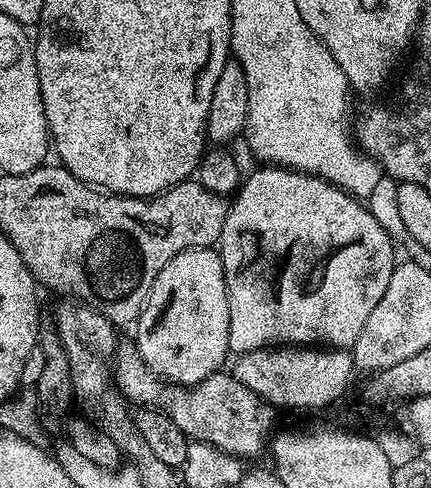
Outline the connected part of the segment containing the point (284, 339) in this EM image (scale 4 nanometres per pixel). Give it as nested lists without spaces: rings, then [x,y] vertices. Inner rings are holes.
[[[276,165],[258,166],[258,171],[253,171],[244,176],[243,182],[239,190],[232,196],[229,203],[229,212],[225,218],[225,223],[221,227],[221,237],[219,240],[219,254],[221,264],[223,265],[223,273],[225,274],[225,288],[229,294],[229,350],[234,356],[242,355],[248,351],[255,349],[263,349],[264,347],[279,347],[282,345],[320,345],[325,349],[351,349],[356,344],[360,333],[363,332],[363,325],[367,322],[367,317],[374,312],[375,305],[382,300],[383,293],[386,292],[387,285],[390,284],[391,273],[395,266],[395,258],[393,259],[393,243],[389,240],[389,235],[385,232],[385,227],[365,208],[366,204],[358,198],[353,198],[347,192],[336,187],[334,183],[328,183],[325,179],[320,179],[317,175],[307,175],[304,171],[290,171],[288,167],[278,167]]]

